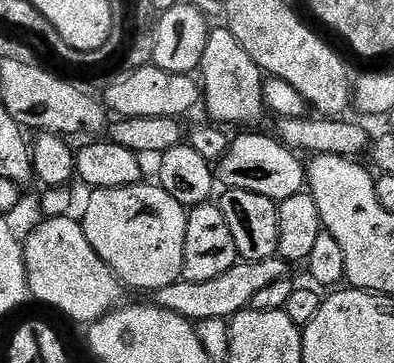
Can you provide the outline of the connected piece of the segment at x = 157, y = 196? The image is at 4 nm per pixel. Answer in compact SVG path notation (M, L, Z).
M146 185L93 191L80 221L88 244L96 248L96 256L112 268L123 287L153 292L182 278L188 210L172 200L162 186Z

